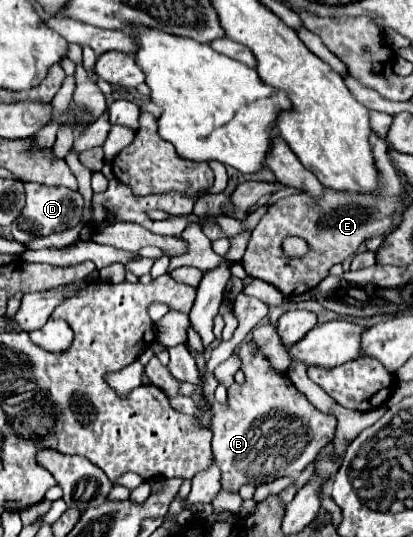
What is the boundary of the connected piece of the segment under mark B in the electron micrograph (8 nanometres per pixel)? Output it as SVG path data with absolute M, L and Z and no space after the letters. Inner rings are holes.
M254 342L242 344L238 348L238 356L242 360L240 370L244 372L246 382L242 386L234 384L228 390L228 408L216 402L212 404L212 422L210 422L210 430L214 434L212 452L222 474L220 484L222 490L234 494L244 484L252 484L258 488L260 484L272 482L282 476L298 476L316 458L316 454L334 438L338 424L334 416L316 410L286 376L274 376L274 370L270 368L268 360L254 348Z

